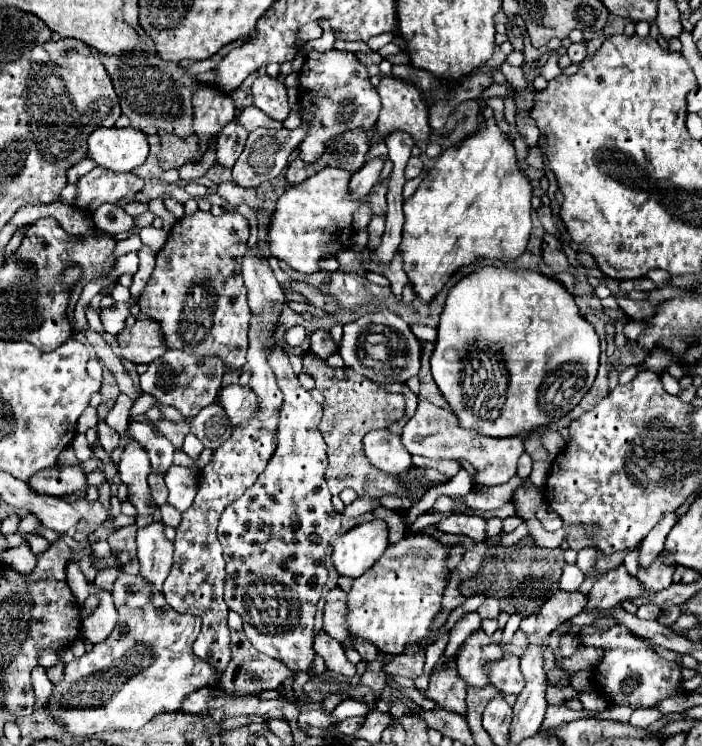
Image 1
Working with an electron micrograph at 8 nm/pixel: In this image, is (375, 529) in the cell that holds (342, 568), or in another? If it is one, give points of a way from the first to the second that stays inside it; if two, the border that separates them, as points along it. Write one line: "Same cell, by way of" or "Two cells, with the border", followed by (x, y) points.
Same cell, by way of (358, 551)

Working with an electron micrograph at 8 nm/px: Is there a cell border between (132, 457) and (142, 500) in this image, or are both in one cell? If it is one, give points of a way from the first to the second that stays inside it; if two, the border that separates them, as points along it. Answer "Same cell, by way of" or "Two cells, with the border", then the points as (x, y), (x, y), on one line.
Same cell, by way of (141, 478)

